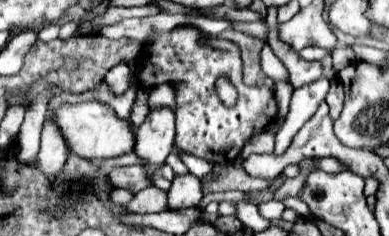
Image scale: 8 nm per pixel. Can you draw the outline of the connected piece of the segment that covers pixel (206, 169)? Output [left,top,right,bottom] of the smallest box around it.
[179,153,213,179]

